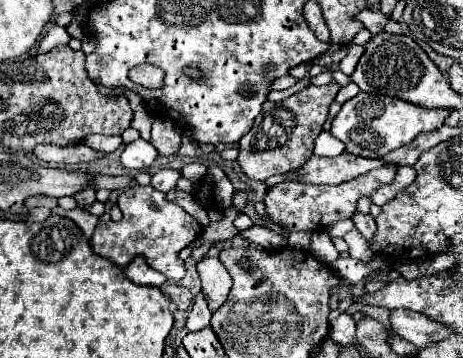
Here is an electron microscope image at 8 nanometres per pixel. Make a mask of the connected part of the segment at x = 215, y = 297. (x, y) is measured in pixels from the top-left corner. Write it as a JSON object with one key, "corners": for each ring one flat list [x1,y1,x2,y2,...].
{"corners":[[203,257,197,263,197,273,209,309,211,311,219,309,227,301,231,289,231,275,227,273,227,269,223,269,219,257]]}

